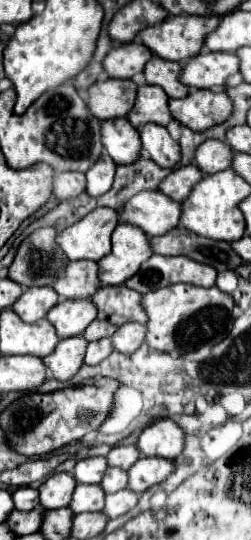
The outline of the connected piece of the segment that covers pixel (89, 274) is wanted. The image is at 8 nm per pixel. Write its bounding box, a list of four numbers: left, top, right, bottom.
[52,261,100,299]

